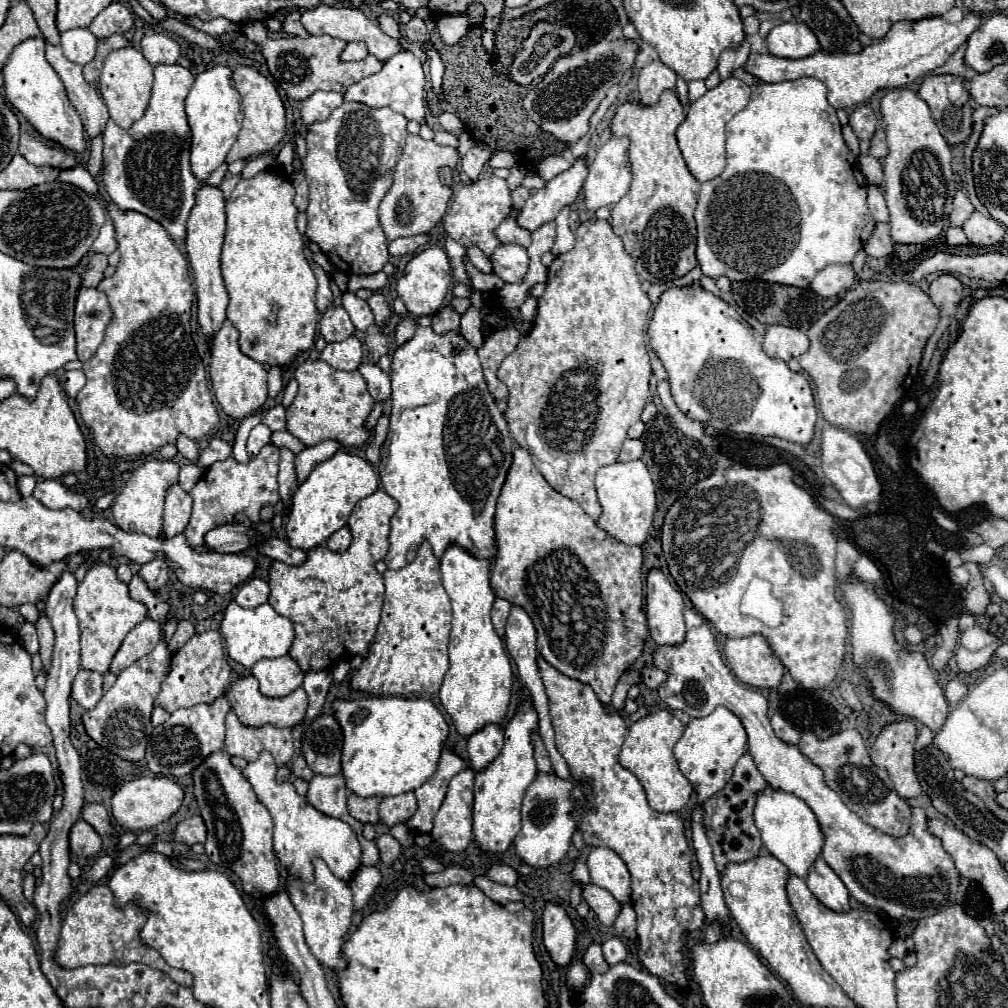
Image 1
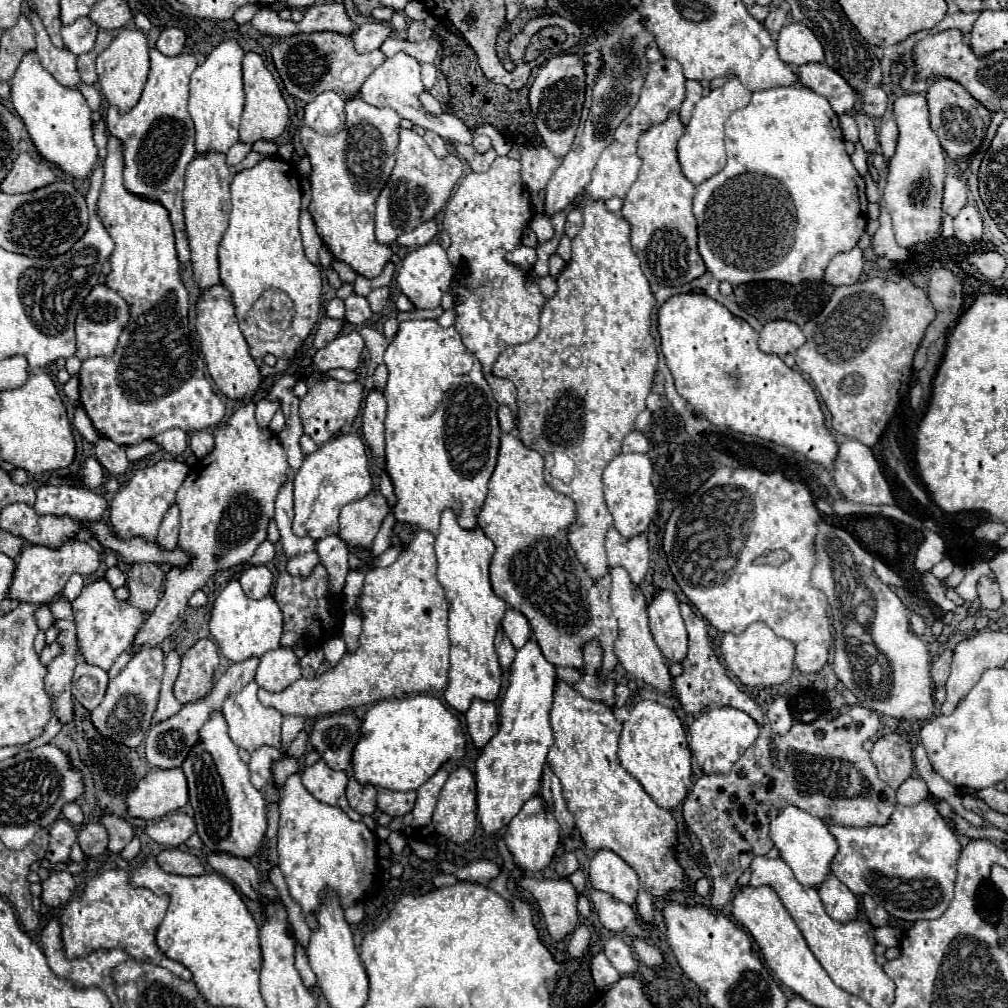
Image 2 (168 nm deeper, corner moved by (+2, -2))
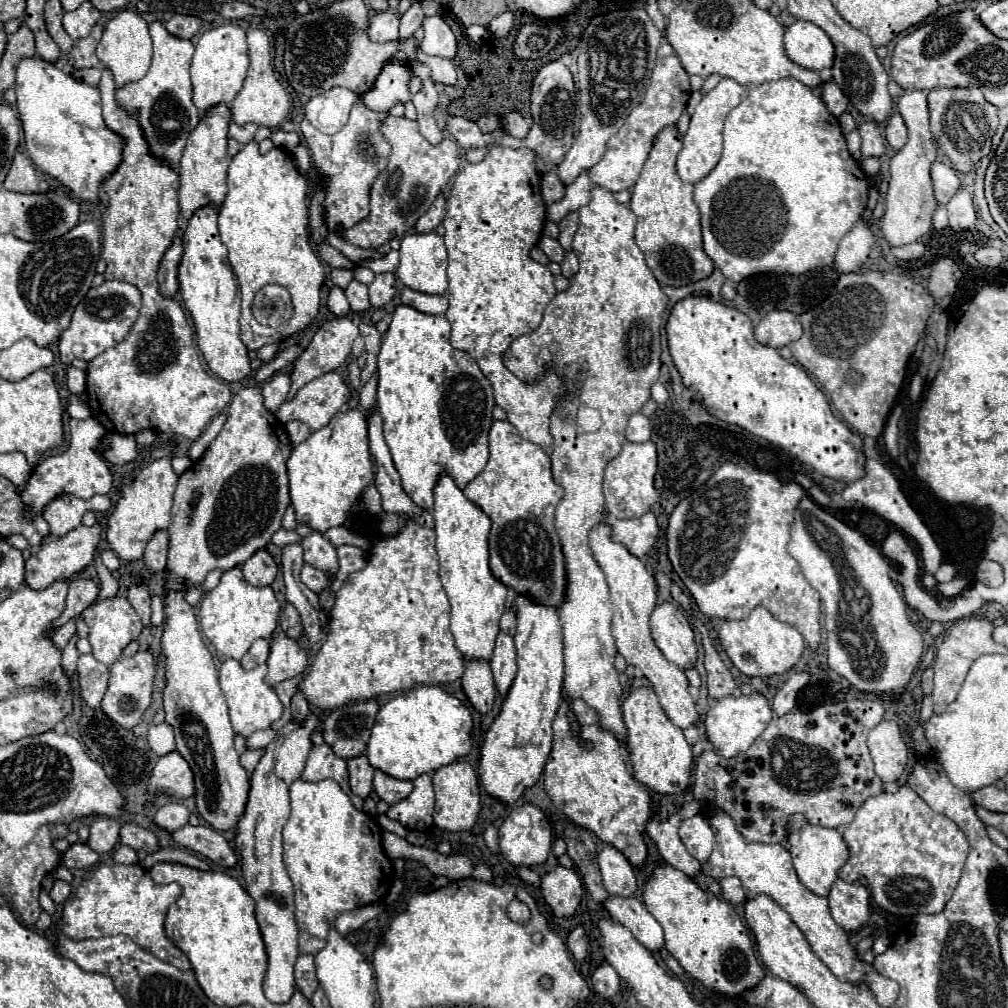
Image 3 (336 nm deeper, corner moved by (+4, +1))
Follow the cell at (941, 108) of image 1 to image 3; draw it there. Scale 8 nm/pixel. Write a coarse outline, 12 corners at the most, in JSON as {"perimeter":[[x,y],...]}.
{"perimeter":[[980,88],[928,92],[930,132],[968,174],[992,152],[998,108]]}

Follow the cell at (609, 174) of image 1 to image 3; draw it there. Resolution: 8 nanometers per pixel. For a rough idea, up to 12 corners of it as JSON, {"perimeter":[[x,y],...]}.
{"perimeter":[[678,56],[658,58],[644,100],[608,140],[590,180],[632,188],[690,98]]}

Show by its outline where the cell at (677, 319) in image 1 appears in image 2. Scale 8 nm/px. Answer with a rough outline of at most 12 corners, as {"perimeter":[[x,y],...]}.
{"perimeter":[[706,293],[658,333],[676,391],[716,427],[832,467],[814,389]]}

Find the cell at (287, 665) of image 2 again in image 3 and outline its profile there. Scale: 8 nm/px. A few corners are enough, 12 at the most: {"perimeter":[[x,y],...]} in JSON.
{"perimeter":[[288,636],[272,640],[268,684],[302,674],[306,650]]}

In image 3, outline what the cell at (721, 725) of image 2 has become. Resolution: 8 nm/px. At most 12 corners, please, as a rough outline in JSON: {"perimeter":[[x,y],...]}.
{"perimeter":[[754,692],[708,710],[706,734],[722,756],[742,754],[774,718]]}

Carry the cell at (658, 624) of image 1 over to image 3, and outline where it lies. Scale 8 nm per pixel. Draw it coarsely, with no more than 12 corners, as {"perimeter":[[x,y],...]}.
{"perimeter":[[658,604],[652,638],[682,670],[698,658],[694,630],[680,608]]}

